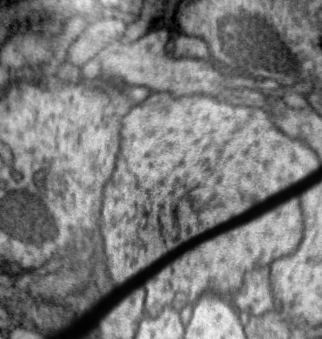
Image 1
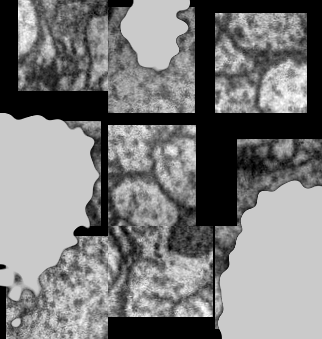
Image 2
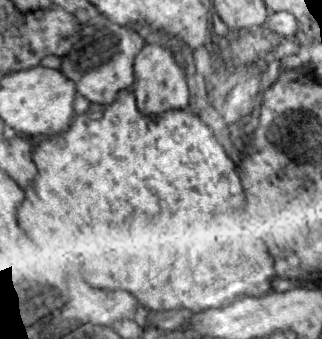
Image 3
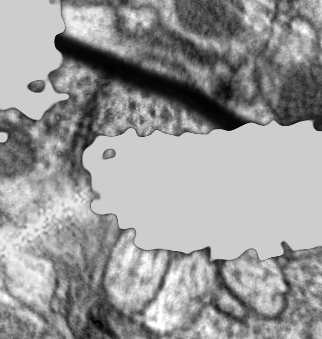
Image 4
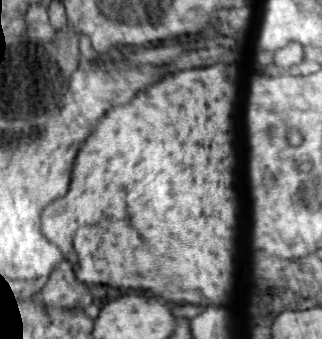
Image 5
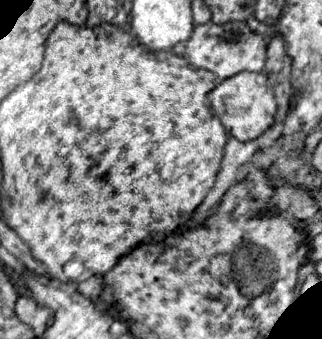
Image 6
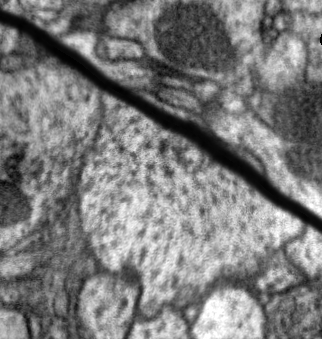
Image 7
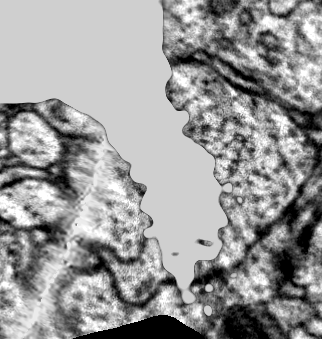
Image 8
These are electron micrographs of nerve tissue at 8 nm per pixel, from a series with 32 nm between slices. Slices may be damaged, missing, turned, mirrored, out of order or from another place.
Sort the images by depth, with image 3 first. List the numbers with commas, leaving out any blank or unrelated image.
3, 1, 7, 6, 4, 2, 5, 8

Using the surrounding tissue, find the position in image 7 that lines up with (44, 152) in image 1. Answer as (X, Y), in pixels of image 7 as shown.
(14, 138)

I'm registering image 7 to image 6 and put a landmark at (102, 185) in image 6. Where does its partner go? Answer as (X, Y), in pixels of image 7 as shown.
(158, 141)

